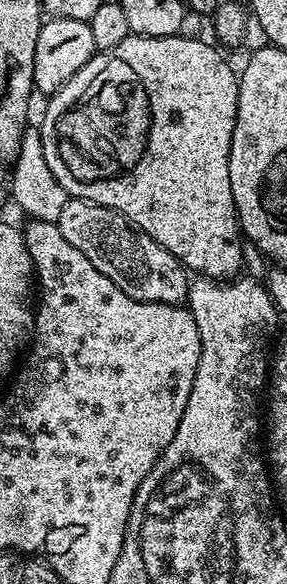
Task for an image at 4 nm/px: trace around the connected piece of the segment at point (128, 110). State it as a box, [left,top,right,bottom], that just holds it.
[39,33,243,279]

